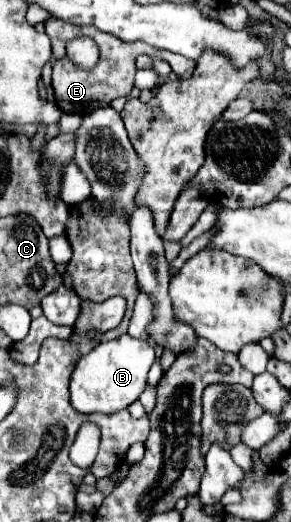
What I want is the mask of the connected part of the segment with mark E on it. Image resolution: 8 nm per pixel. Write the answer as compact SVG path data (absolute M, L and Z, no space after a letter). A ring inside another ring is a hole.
M49 19L45 21L45 33L49 37L57 37L61 41L71 41L75 37L91 37L97 47L99 47L99 61L91 71L85 71L67 58L54 61L52 65L51 86L55 91L55 103L61 111L65 113L77 113L77 115L87 115L87 111L95 111L99 107L109 105L113 99L117 97L127 97L133 89L133 79L135 79L135 57L141 53L147 55L157 55L161 59L165 59L173 73L179 75L179 79L189 79L193 75L195 63L183 55L175 55L171 51L163 51L157 47L151 47L143 41L135 41L135 43L123 43L121 39L115 39L115 35L103 33L97 27L79 27L79 25L71 25L71 23L63 23L61 19Z

